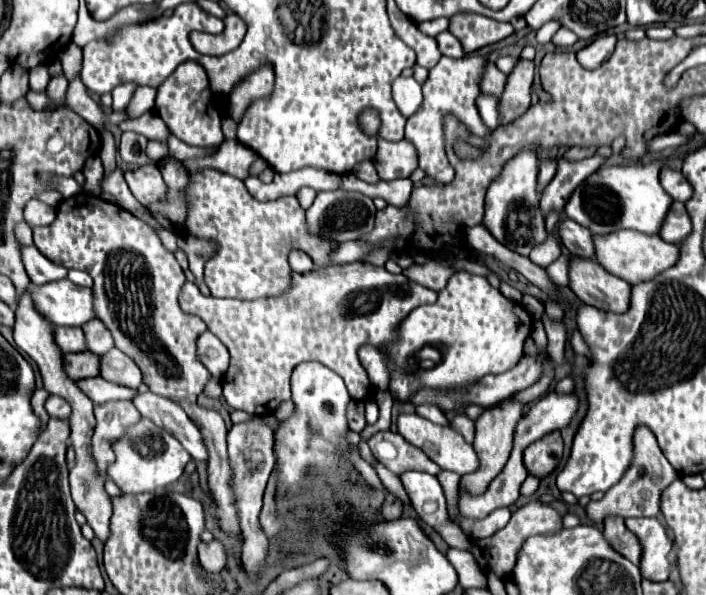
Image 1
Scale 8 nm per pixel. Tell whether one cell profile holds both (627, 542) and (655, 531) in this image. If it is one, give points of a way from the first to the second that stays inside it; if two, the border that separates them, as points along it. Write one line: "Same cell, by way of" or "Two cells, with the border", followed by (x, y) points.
Two cells, with the border (624, 520), (624, 525), (638, 537), (642, 546), (639, 566)

